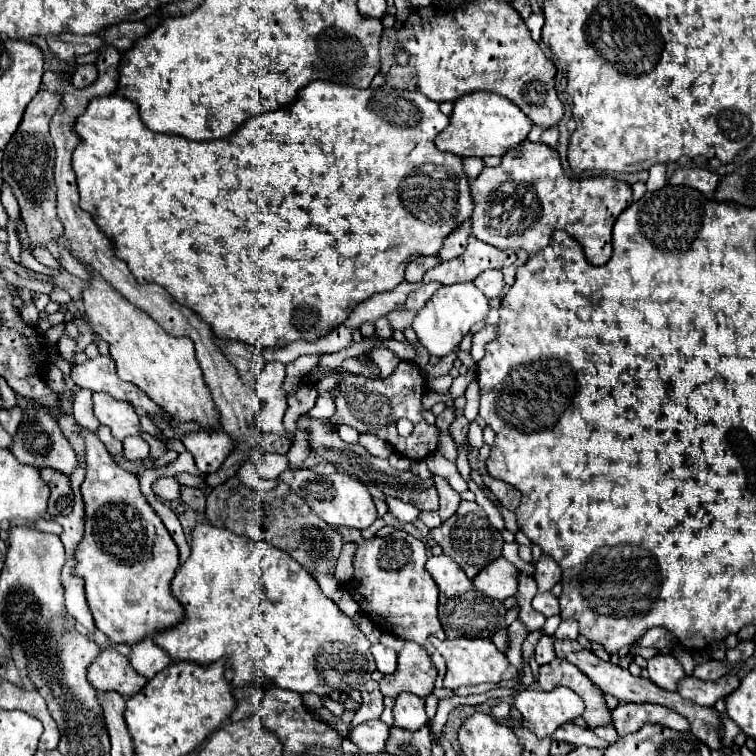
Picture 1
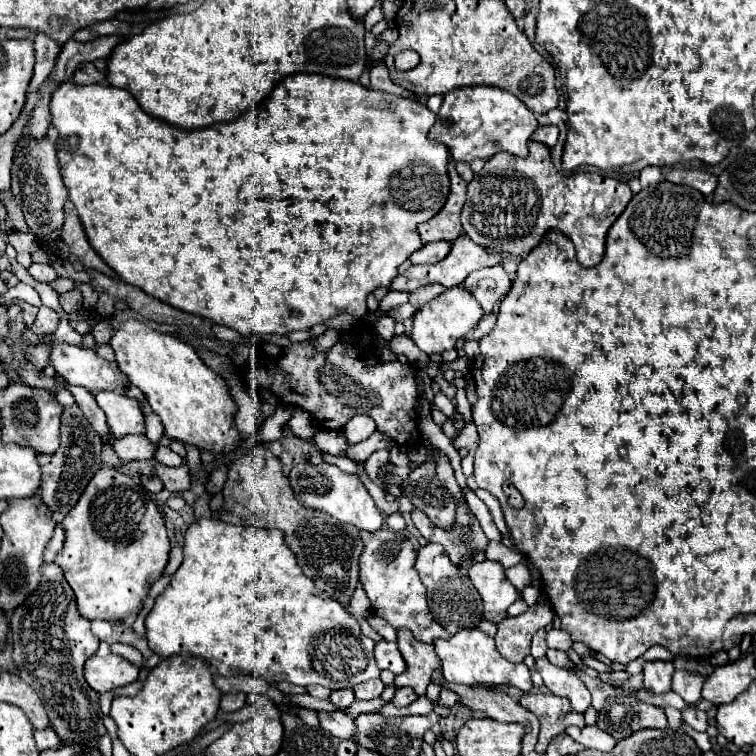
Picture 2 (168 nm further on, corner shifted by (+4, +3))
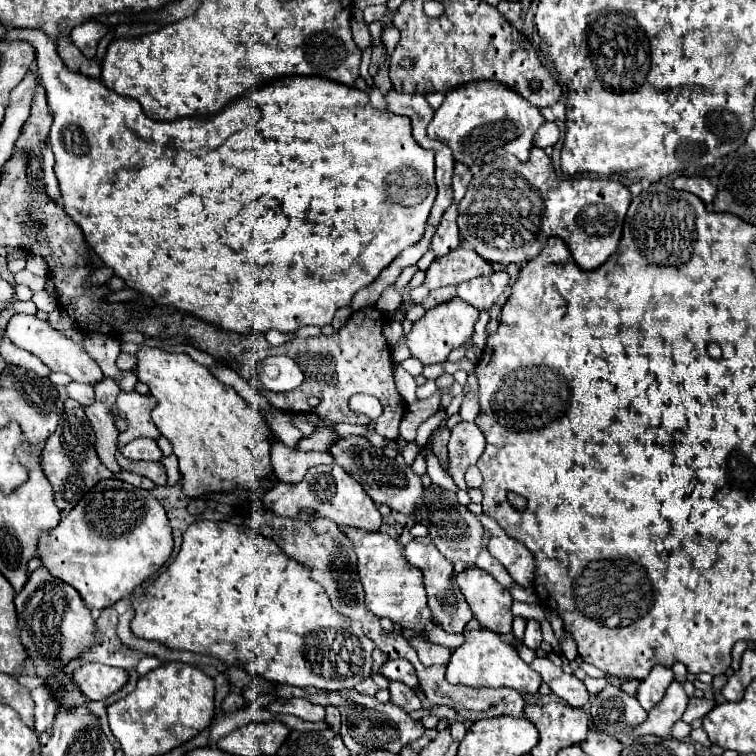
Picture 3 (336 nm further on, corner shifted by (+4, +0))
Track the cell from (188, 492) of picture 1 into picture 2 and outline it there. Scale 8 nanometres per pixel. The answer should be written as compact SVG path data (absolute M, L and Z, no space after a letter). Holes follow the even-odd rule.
M155 464L153 470L155 470L155 474L159 476L159 480L163 482L163 486L165 486L169 492L173 492L173 494L183 492L183 490L187 490L187 488L191 486L187 464L181 464L179 468L169 468L169 466L165 466L165 464Z

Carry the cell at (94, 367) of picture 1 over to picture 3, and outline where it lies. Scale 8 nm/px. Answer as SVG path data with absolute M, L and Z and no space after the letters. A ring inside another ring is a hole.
M25 313L13 315L9 319L9 323L7 323L7 337L11 339L13 345L17 345L17 347L21 347L21 349L37 355L51 371L63 371L73 381L95 385L95 383L99 383L103 379L101 367L87 355L87 351L83 349L83 345L67 339L65 335L61 335L59 331L55 331L47 321L41 321L35 315L25 315Z

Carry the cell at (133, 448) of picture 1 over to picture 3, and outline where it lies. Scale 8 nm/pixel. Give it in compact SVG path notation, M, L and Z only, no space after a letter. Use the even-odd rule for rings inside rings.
M135 439L121 447L121 455L135 461L159 461L163 457L161 449L153 439Z

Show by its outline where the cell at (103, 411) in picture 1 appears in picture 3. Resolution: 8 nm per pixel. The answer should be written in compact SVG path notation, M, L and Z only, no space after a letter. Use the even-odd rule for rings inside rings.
M119 393L115 401L117 411L127 419L127 429L119 433L119 445L125 445L137 437L159 439L159 431L151 421L151 409L155 407L155 397L133 393Z

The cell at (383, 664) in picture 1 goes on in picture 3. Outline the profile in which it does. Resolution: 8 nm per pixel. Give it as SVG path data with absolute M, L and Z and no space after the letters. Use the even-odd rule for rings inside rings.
M387 659L379 667L379 673L391 681L403 681L409 687L417 687L417 683L419 683L415 679L415 667L407 659Z

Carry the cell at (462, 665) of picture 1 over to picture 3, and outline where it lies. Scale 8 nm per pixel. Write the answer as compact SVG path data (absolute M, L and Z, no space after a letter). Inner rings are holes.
M487 629L481 631L465 631L465 643L451 653L447 663L447 681L453 685L467 685L467 687L511 687L519 693L535 695L541 685L541 675L533 671L529 665L521 661L521 657L507 645L501 635L495 635Z

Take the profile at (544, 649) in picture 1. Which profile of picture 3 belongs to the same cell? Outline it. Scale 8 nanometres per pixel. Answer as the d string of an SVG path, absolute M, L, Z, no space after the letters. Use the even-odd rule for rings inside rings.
M529 619L527 621L527 629L525 629L525 637L523 637L523 643L529 647L529 649L537 649L541 645L541 627L535 619Z

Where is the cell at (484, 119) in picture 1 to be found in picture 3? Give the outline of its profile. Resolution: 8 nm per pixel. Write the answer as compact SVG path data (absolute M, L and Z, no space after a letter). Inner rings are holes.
M473 81L459 85L445 95L445 101L435 111L435 117L427 127L427 137L447 143L455 161L465 165L485 165L507 153L527 161L533 137L543 121L545 119L539 109L521 99L507 85L497 81Z

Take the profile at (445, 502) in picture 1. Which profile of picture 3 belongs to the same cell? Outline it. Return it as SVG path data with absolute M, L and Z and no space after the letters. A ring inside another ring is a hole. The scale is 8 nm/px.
M443 429L441 433L433 435L433 453L447 471L447 441L449 441L449 429Z

